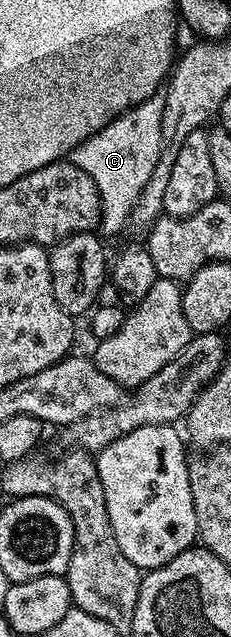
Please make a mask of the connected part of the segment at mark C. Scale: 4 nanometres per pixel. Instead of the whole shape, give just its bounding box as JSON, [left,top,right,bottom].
[69,96,164,235]

